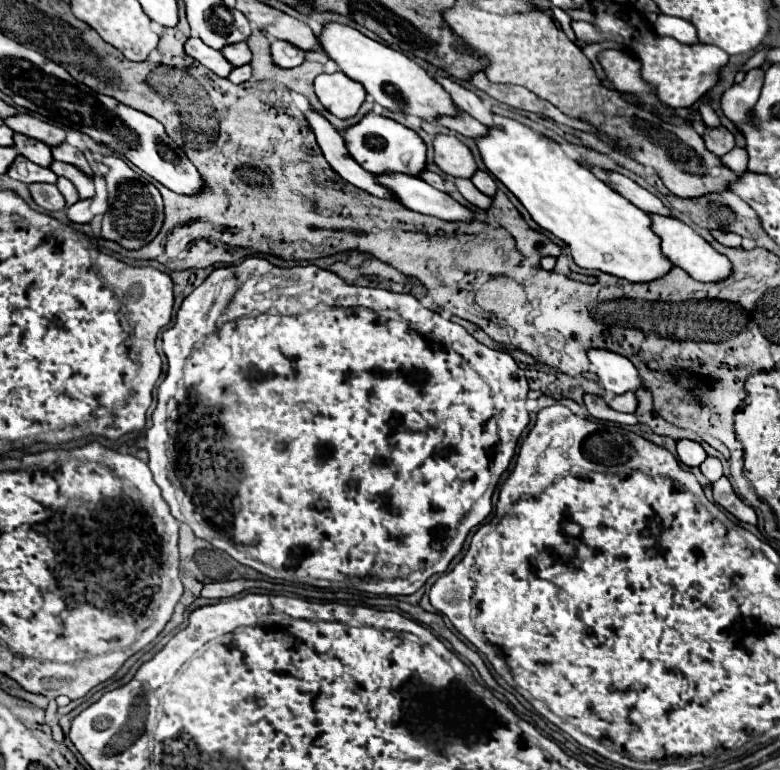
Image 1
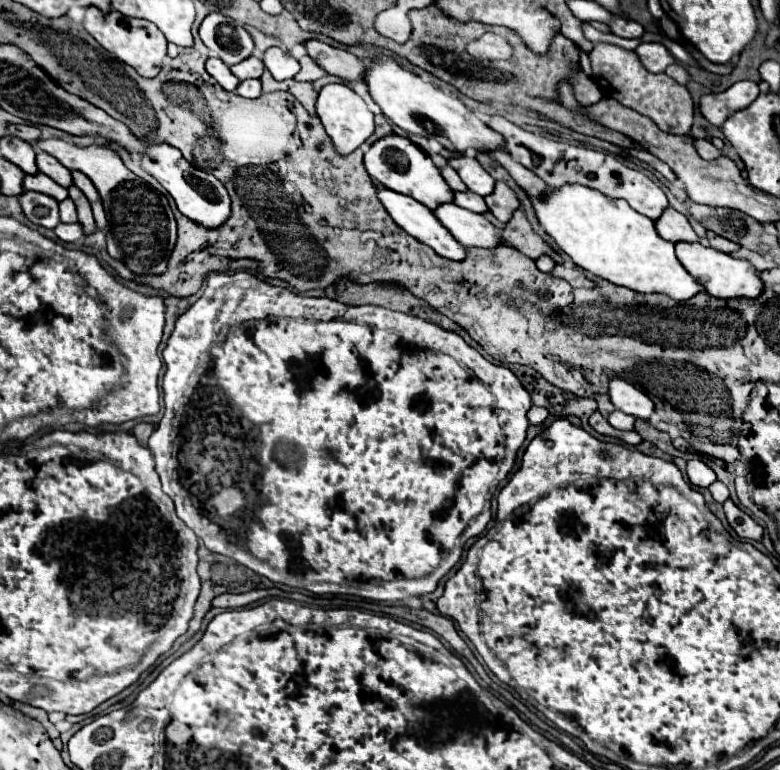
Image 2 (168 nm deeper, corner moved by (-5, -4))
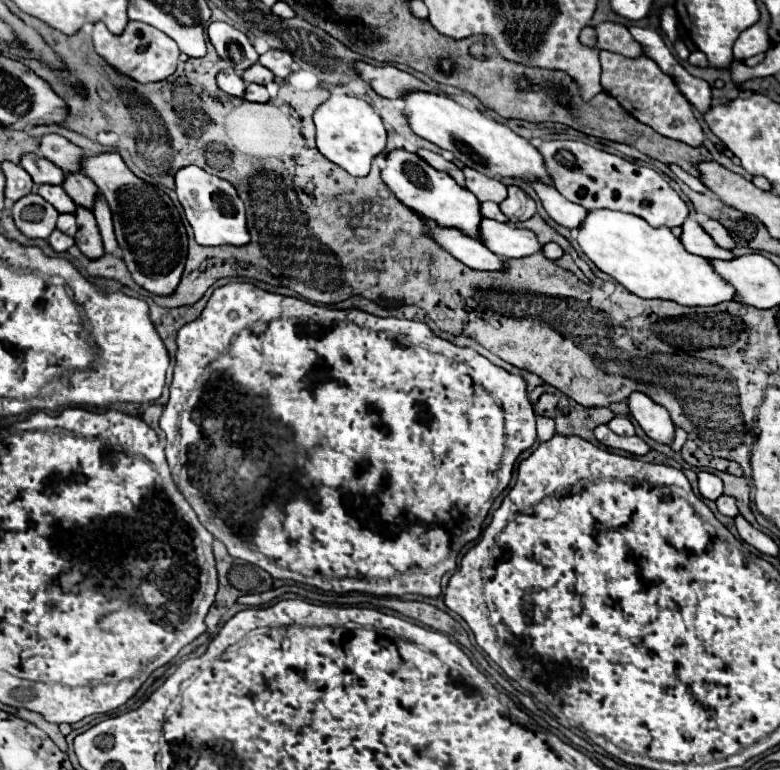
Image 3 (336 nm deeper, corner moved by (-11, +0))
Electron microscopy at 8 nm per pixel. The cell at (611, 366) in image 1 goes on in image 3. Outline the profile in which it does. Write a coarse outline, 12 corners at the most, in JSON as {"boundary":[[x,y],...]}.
{"boundary":[[642,392],[630,412],[648,438],[670,446],[676,426],[668,410]]}

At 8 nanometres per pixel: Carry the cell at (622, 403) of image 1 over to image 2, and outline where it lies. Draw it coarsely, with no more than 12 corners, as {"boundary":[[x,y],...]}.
{"boundary":[[620,410],[608,416],[614,428],[632,430],[636,418]]}

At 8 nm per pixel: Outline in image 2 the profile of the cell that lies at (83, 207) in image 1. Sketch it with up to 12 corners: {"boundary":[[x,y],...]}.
{"boundary":[[80,222],[54,228],[64,242],[82,242],[84,228]]}

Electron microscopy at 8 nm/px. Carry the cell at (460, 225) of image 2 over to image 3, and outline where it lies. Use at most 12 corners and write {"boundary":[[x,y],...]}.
{"boundary":[[484,218],[480,240],[498,256],[542,250],[536,234]]}

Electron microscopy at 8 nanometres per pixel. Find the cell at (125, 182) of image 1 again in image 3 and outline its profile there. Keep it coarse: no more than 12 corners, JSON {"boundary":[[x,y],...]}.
{"boundary":[[114,152],[84,174],[136,284],[172,296],[188,238],[168,194]]}

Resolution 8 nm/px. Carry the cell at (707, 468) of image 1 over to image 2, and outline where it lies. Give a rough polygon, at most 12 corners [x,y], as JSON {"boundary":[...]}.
{"boundary":[[720,480],[708,486],[720,504],[728,498],[728,488]]}

